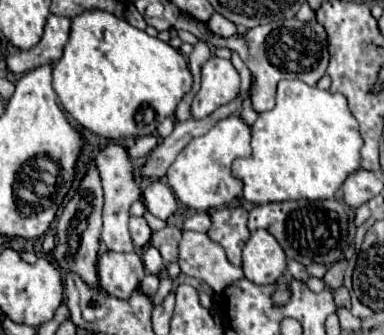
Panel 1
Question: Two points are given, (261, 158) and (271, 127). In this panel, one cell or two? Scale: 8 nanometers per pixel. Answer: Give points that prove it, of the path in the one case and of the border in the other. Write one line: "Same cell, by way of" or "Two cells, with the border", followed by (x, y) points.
Same cell, by way of (267, 149)

